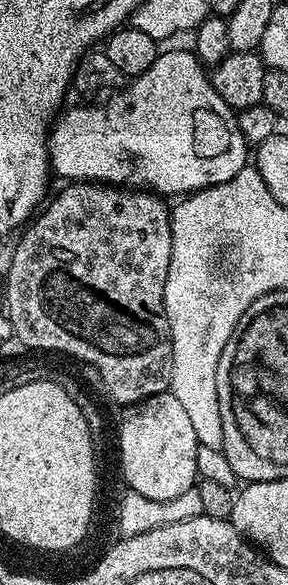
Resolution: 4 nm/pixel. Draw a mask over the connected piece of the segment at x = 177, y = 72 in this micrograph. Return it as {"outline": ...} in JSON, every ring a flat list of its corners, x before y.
{"outline":[[161,50,156,56,154,65,150,65,150,69,146,69,146,73,135,76,135,78,127,84,123,94,124,93,125,95,120,99,120,107,70,108,71,106,69,106,67,109,61,110,59,114,57,114,50,132,48,153,50,156,51,170,55,172,55,174,57,171,57,173,64,178,64,181,123,185,129,189,151,191,161,197,169,197,168,195,183,197,192,194,194,191,201,191,204,187,213,187,222,181,230,181,230,177,234,177,234,173,238,173,249,162,248,151,250,151,250,147,249,144,245,143,244,138,242,137,242,129,240,128,240,120,237,112,228,107,226,101,222,101,222,97,218,97,218,93,214,89,209,72,191,50]]}

